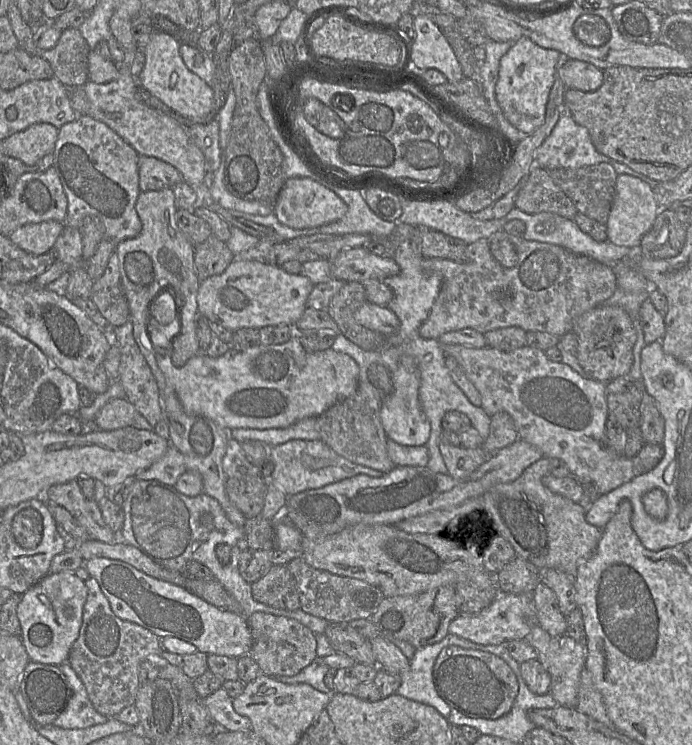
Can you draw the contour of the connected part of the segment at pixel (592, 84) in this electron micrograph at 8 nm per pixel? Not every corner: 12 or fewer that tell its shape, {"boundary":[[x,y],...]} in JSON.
{"boundary":[[568,59],[558,70],[566,89],[597,90],[603,70]]}

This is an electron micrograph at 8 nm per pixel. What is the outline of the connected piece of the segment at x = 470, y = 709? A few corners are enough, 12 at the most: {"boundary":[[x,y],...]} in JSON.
{"boundary":[[448,646],[438,694],[463,716],[496,720],[518,681],[500,657]]}

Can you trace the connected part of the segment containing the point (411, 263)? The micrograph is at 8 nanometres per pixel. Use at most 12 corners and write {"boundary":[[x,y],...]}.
{"boundary":[[409,241],[393,253],[399,273],[383,282],[400,345],[418,336],[442,286]]}

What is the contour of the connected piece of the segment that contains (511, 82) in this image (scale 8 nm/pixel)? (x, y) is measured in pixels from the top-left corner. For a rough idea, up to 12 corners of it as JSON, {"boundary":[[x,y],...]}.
{"boundary":[[522,36],[500,59],[496,100],[523,136],[544,123],[560,52]]}

